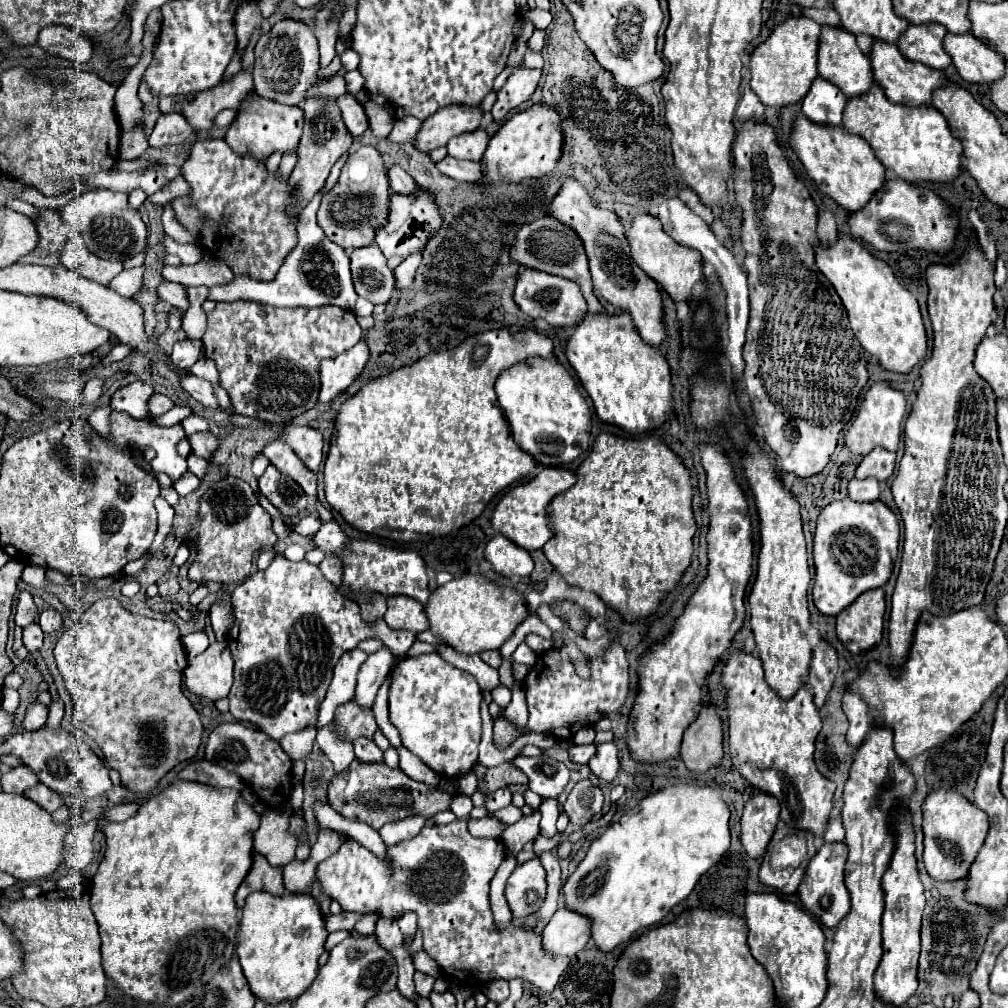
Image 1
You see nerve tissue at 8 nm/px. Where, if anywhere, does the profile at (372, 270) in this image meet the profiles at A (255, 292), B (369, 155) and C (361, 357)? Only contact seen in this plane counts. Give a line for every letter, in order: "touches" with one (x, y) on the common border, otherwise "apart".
A: touches (351, 276)
B: touches (360, 247)
C: apart

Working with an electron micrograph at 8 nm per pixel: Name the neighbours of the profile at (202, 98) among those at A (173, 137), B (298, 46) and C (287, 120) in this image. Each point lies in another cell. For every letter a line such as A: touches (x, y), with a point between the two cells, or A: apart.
A: touches (183, 117)
B: touches (252, 80)
C: touches (242, 100)

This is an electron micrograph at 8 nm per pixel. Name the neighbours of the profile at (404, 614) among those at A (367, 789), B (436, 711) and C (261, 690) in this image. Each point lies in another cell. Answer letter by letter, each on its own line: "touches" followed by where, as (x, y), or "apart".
A: apart
B: apart
C: touches (397, 629)

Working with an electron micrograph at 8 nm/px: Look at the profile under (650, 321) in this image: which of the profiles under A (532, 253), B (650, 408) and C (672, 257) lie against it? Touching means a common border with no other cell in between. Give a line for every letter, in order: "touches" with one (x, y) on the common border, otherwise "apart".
A: touches (584, 254)
B: touches (633, 327)
C: touches (638, 265)

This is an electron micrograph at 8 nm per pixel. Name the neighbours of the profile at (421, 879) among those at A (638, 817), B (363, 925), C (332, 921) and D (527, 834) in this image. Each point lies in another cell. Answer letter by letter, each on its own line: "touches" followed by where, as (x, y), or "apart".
A: touches (552, 951)
B: touches (371, 912)
C: touches (352, 912)
D: touches (502, 844)

